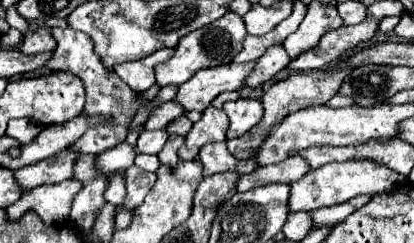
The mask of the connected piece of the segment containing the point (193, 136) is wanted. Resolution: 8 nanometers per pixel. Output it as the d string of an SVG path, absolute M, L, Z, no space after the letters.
M209 106L201 120L193 124L193 128L187 134L185 144L179 148L179 158L181 160L195 160L197 152L201 146L209 142L225 142L225 132L227 132L227 118L225 112L219 108Z

